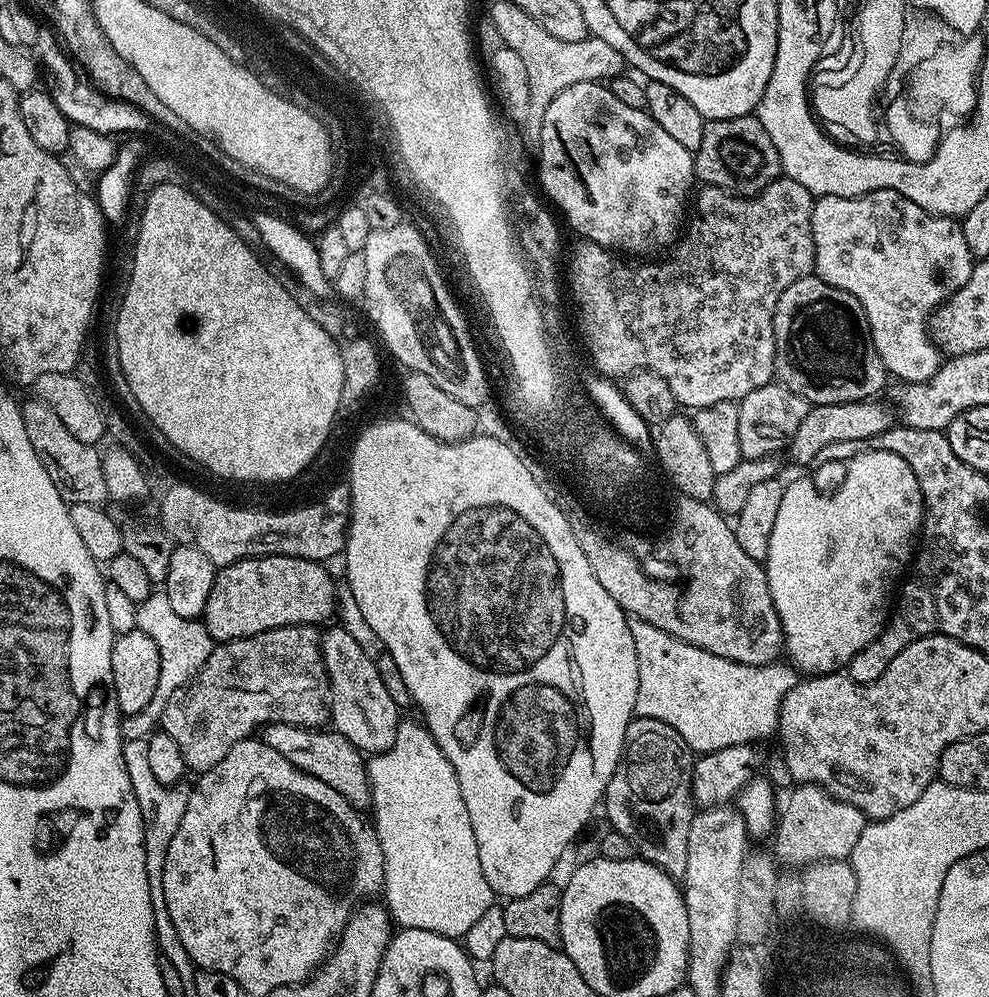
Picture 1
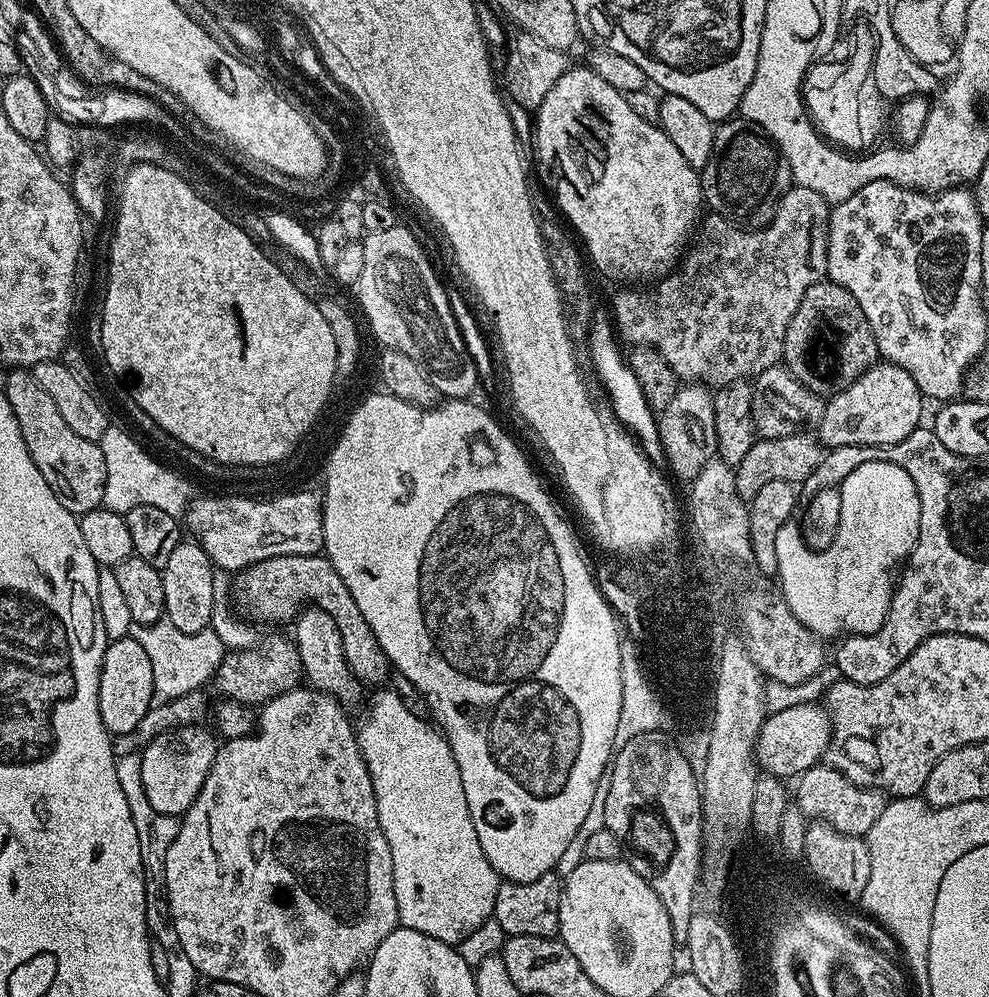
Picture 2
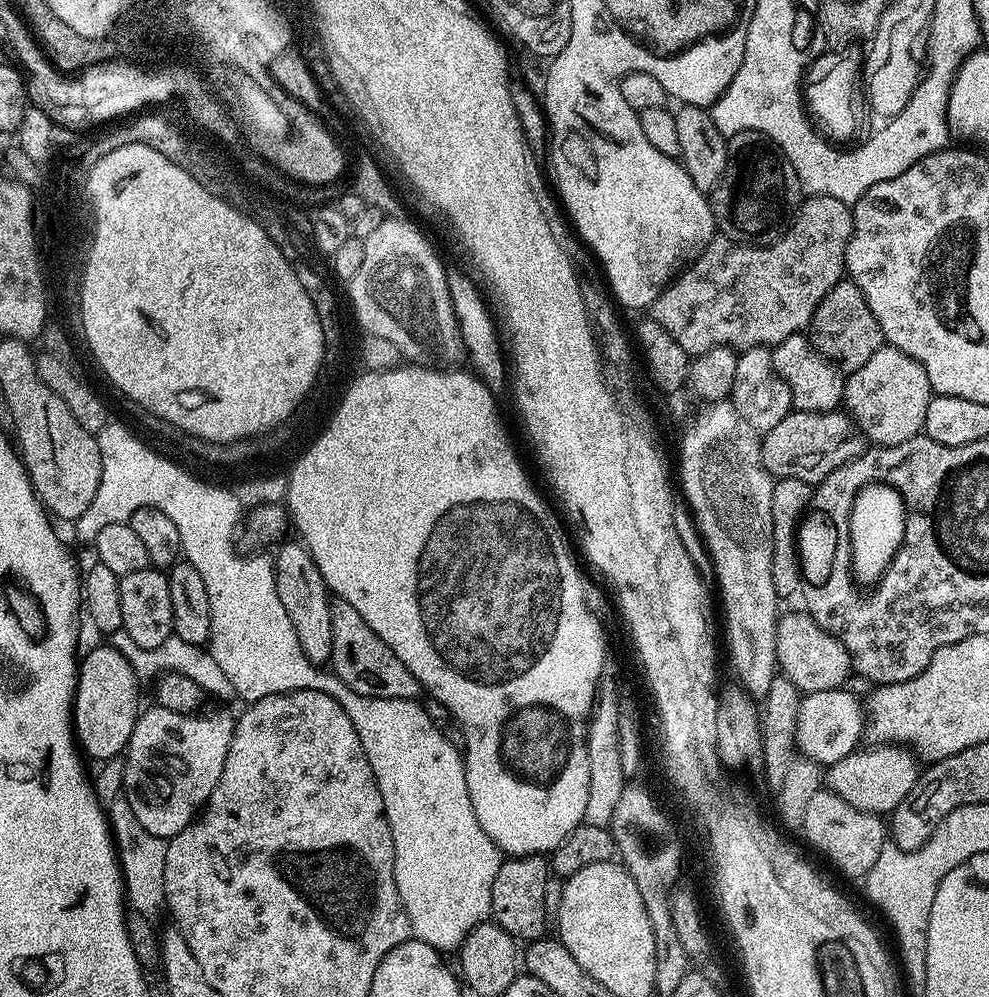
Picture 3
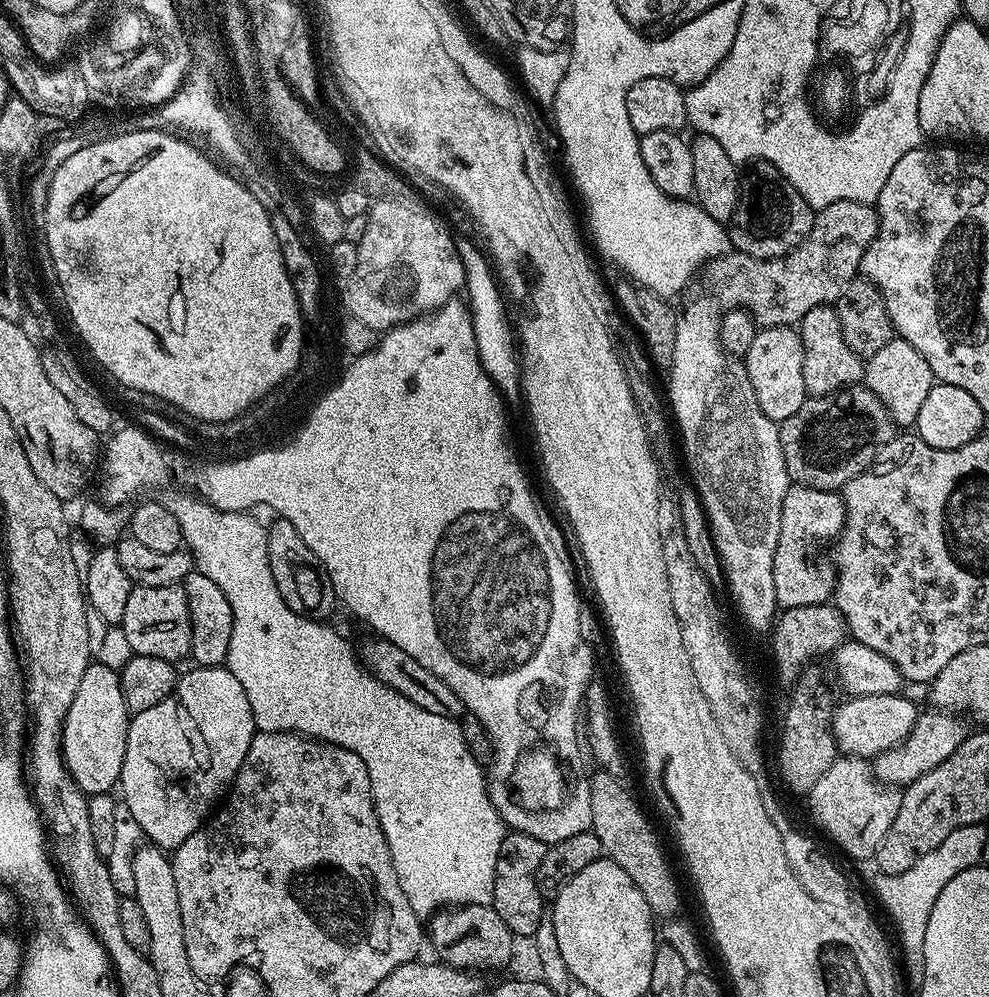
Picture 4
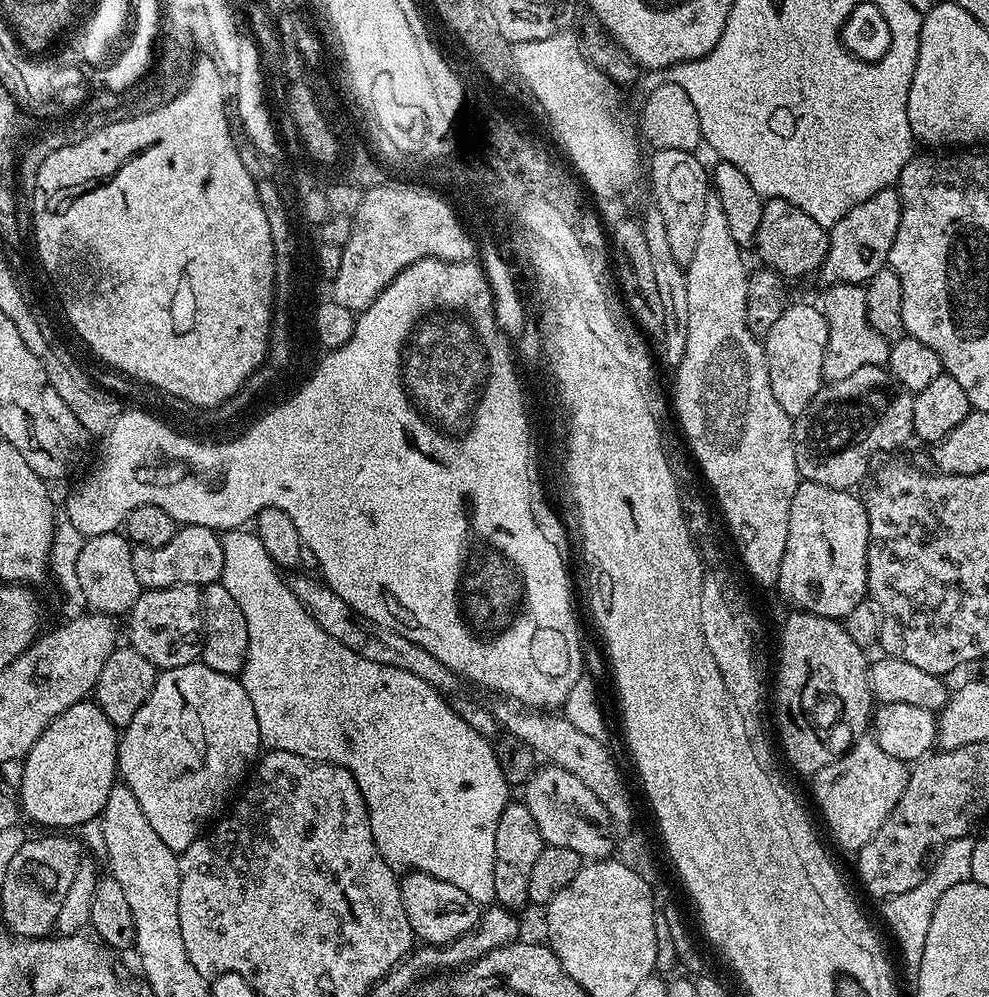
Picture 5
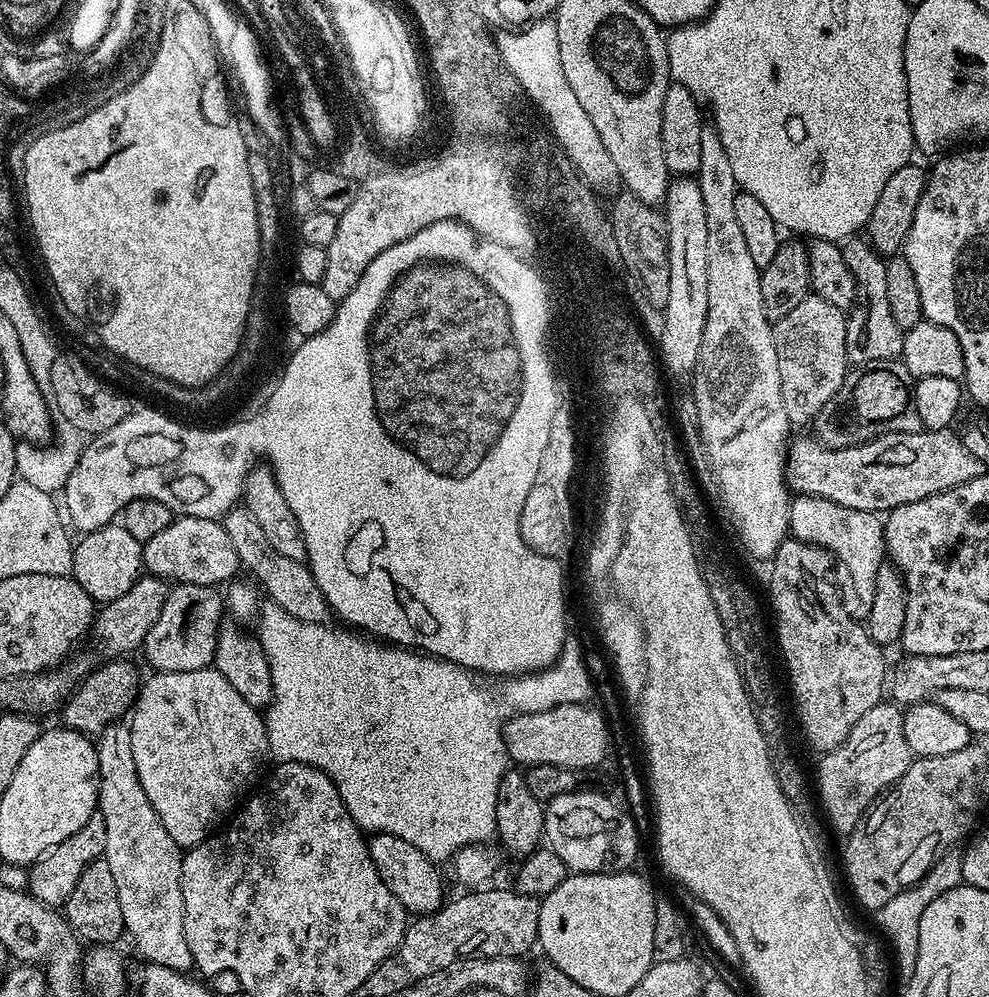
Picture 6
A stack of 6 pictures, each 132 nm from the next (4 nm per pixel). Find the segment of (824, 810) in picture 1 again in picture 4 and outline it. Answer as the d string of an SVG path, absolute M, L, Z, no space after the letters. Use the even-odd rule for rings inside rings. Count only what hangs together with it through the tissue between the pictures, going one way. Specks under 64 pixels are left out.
M951 710L921 711L916 717L912 733L898 746L878 754L874 758L874 775L877 780L888 786L907 786L913 784L922 774L930 774L934 766L946 762L958 746L970 735L970 728L964 725L965 717Z

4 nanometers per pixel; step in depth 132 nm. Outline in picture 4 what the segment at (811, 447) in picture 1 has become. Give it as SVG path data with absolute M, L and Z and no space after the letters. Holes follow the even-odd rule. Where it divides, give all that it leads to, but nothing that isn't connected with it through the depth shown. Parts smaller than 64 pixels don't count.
M893 338L886 342L886 346L882 346L882 350L878 350L878 354L867 357L862 383L874 394L878 394L880 401L888 407L892 421L901 429L908 430L915 425L918 409L937 379L926 363L926 358L922 358L922 354L918 354L910 342Z

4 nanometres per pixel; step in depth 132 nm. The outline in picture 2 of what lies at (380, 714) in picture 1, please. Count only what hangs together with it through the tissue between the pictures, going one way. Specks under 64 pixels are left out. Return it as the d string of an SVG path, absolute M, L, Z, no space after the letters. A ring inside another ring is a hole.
M309 606L296 617L294 627L296 627L294 643L300 655L300 666L307 683L317 692L324 692L328 696L334 697L344 706L358 703L362 685L359 680L354 678L354 674L346 662L342 634L338 634L338 626L334 626L334 618L330 618L330 614L326 614L326 610Z

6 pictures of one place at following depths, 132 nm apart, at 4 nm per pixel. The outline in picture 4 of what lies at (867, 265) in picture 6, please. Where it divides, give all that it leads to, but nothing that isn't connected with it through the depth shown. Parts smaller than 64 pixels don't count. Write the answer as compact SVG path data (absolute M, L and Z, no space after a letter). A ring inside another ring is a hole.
M826 304L814 306L814 310L800 319L798 331L802 338L802 382L806 382L809 397L825 396L863 381L865 361L846 346L835 307Z

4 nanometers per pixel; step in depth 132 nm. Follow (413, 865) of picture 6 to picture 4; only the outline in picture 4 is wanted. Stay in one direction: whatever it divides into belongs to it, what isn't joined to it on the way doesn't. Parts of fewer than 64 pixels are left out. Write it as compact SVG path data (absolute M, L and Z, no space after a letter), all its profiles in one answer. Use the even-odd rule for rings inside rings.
M491 904L449 906L427 921L426 936L430 944L432 940L436 947L436 952L440 955L437 957L455 968L504 968L512 960L514 937L506 922L498 918L498 910L494 910Z

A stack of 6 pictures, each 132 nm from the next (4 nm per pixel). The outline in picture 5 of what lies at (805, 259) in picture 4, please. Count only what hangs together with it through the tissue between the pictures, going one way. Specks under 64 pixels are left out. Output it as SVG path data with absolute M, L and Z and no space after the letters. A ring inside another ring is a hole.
M895 187L883 188L878 194L870 198L860 200L858 206L854 206L838 222L832 225L828 233L828 253L823 264L818 269L818 276L825 281L825 285L834 284L859 284L867 285L878 270L882 270L888 263L890 246L894 246L894 234L898 234L898 222L900 221L900 194Z

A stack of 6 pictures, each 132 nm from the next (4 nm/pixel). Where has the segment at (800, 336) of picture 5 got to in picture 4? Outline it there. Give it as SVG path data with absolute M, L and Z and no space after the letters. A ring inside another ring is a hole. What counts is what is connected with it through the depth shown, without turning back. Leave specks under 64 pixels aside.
M761 327L742 359L746 374L750 374L750 386L754 386L758 397L758 406L762 406L766 418L782 422L804 404L808 391L806 382L802 382L802 338L795 327Z

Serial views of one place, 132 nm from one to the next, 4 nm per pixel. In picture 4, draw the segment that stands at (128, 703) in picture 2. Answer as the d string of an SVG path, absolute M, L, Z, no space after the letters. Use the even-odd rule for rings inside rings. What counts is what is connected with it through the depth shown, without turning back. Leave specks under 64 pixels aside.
M89 663L86 674L82 674L82 682L78 682L74 702L70 702L62 734L64 764L81 792L89 797L111 793L119 785L122 762L126 758L129 719L119 671L110 666Z

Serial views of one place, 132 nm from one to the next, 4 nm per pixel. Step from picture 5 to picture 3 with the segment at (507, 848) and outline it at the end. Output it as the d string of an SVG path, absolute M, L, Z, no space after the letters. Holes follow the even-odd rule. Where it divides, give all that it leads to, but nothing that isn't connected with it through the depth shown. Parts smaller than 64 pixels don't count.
M543 855L513 856L501 859L498 874L494 874L491 919L518 942L539 940L550 921L545 913L545 885L550 877L550 864Z

